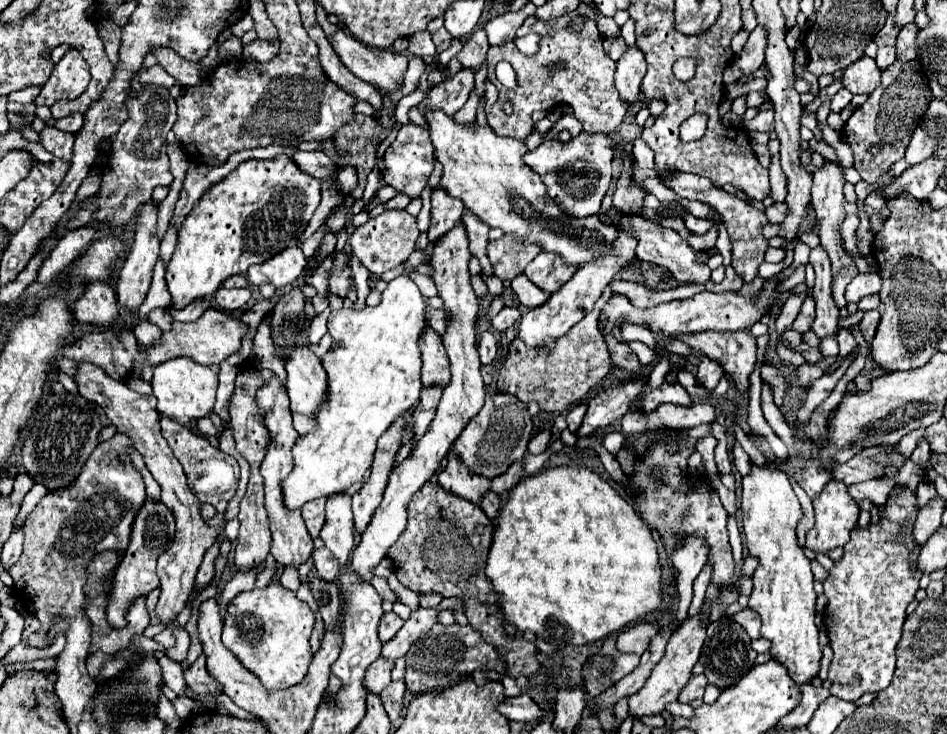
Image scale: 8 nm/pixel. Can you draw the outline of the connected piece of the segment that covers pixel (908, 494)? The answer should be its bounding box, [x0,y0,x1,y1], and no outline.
[824,485,922,701]

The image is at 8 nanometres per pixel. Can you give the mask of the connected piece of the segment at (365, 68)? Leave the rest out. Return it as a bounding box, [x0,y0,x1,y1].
[328,29,406,95]

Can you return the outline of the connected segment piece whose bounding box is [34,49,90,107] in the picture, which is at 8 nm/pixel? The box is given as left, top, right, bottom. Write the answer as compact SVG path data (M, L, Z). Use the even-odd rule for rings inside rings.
M72 49L64 55L60 65L54 67L50 79L42 85L36 105L52 107L56 101L70 101L80 97L90 83L90 71L84 57L78 50Z

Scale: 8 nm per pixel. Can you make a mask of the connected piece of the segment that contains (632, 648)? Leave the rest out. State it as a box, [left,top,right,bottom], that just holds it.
[616,621,658,655]

